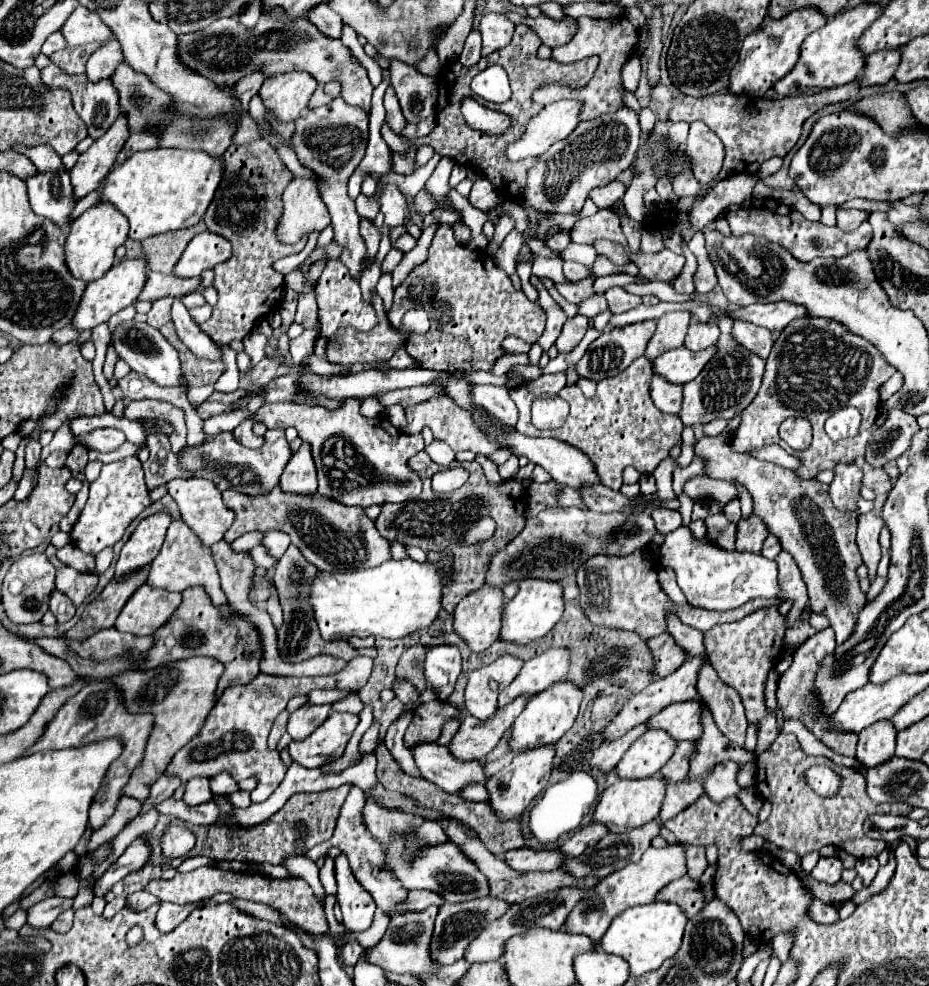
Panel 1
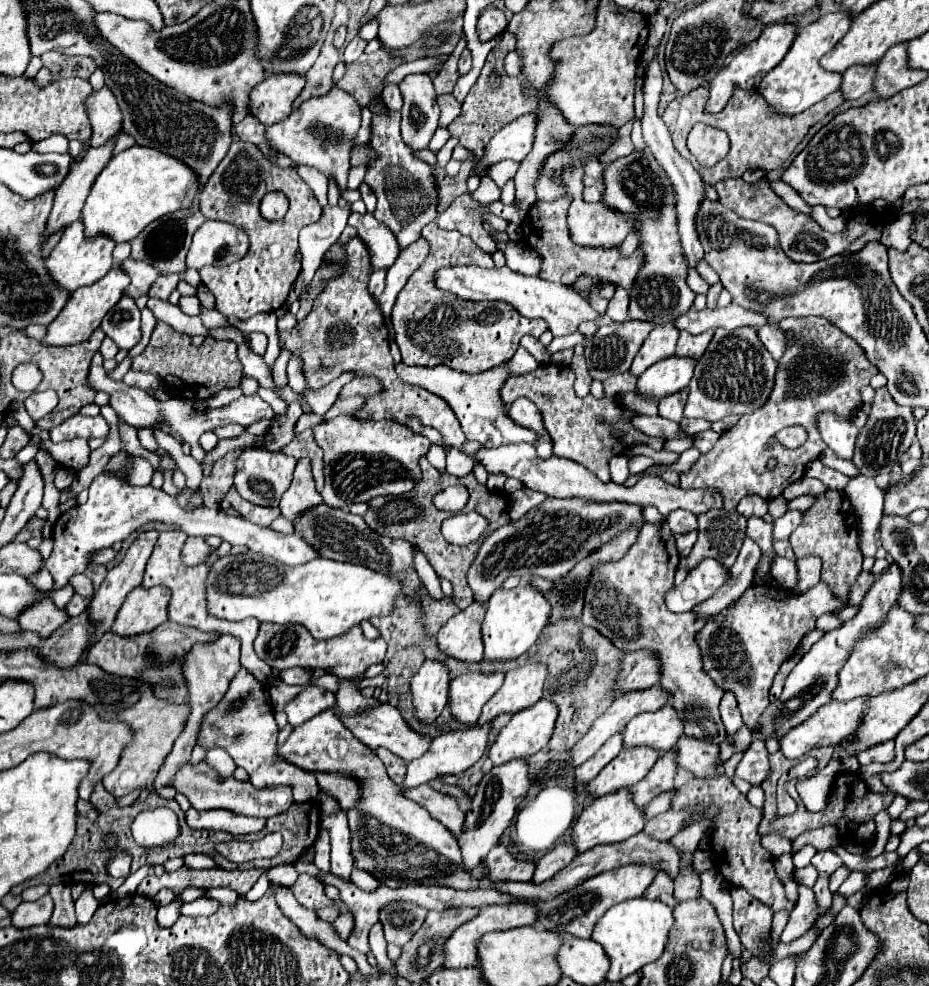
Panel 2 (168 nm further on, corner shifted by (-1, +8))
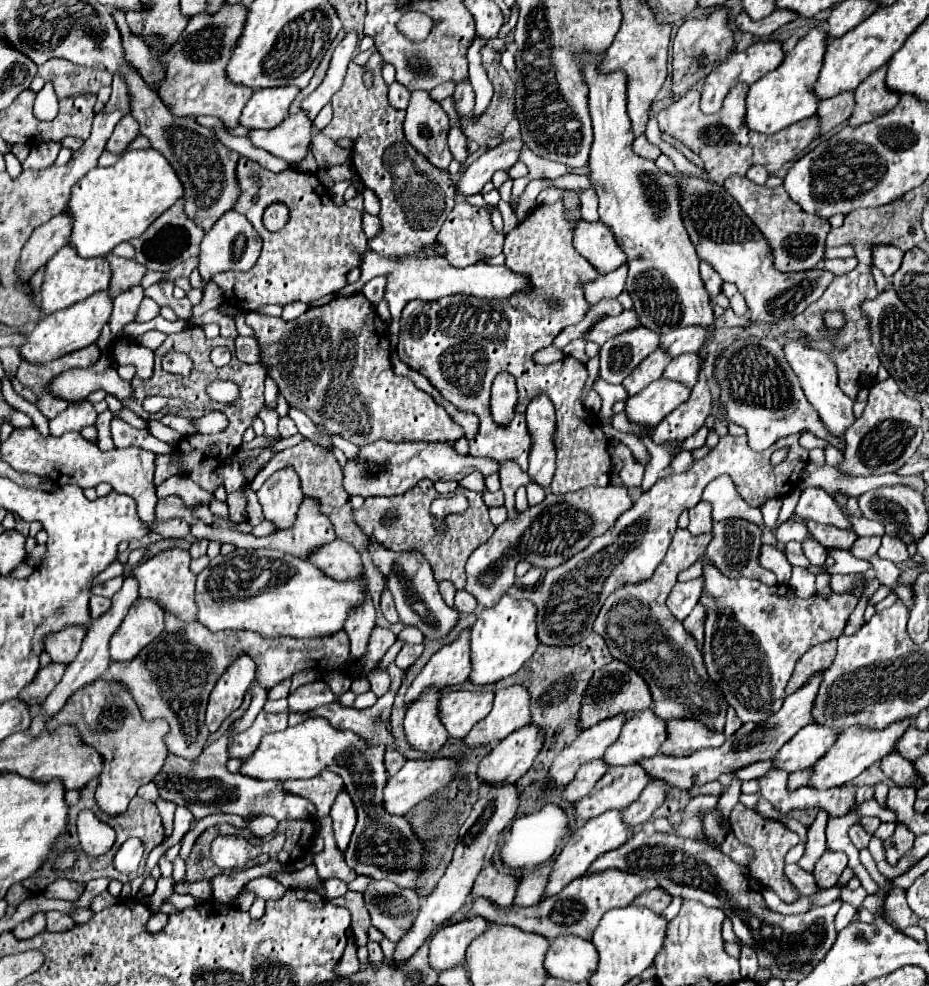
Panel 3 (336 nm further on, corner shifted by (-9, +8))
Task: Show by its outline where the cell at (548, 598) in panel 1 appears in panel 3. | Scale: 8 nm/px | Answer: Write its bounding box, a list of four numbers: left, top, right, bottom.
[468,596,538,686]

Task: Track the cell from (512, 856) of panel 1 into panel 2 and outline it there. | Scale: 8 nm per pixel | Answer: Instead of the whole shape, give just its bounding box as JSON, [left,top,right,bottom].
[486,844,536,880]

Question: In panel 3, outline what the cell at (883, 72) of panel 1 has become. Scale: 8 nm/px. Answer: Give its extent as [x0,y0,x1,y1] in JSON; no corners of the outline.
[816,92,854,134]

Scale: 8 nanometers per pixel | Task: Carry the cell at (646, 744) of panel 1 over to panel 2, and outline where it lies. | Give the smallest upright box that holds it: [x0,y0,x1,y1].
[588,746,658,796]

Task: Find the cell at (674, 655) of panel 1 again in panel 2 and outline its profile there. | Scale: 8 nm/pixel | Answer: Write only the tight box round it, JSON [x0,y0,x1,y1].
[618,650,662,692]

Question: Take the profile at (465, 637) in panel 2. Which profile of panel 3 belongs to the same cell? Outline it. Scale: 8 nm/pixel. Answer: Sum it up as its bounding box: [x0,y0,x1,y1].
[406,630,470,708]

